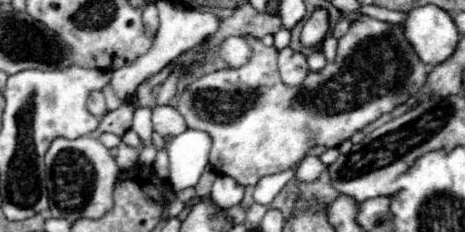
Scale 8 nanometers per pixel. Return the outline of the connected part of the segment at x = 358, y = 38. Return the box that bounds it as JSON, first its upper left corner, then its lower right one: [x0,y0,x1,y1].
[177,19,429,187]

